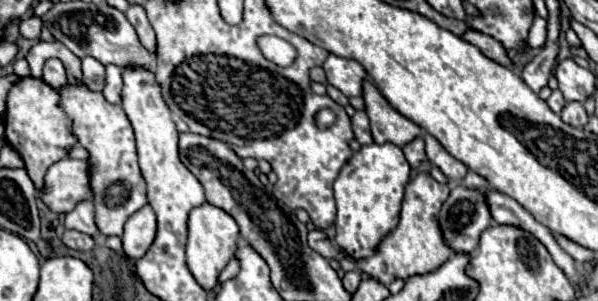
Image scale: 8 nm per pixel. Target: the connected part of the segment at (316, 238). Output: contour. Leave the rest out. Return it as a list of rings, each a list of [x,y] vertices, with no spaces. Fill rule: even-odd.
[[[312,230],[312,232],[308,232],[308,246],[312,248],[312,250],[316,250],[318,254],[322,254],[324,258],[342,258],[342,256],[346,256],[346,254],[342,254],[340,250],[336,250],[332,244],[330,244],[330,240],[328,240],[328,236],[322,232],[322,230]]]

